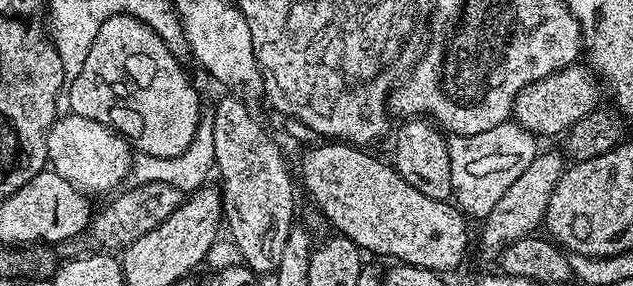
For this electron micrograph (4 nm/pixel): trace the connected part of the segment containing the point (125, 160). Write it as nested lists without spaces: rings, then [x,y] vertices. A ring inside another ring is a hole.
[[[60,115],[47,129],[47,158],[50,167],[61,179],[84,193],[107,192],[115,187],[118,189],[118,184],[122,180],[126,181],[131,171],[133,151],[127,145],[130,143],[120,133],[106,128],[93,118],[66,115]]]

